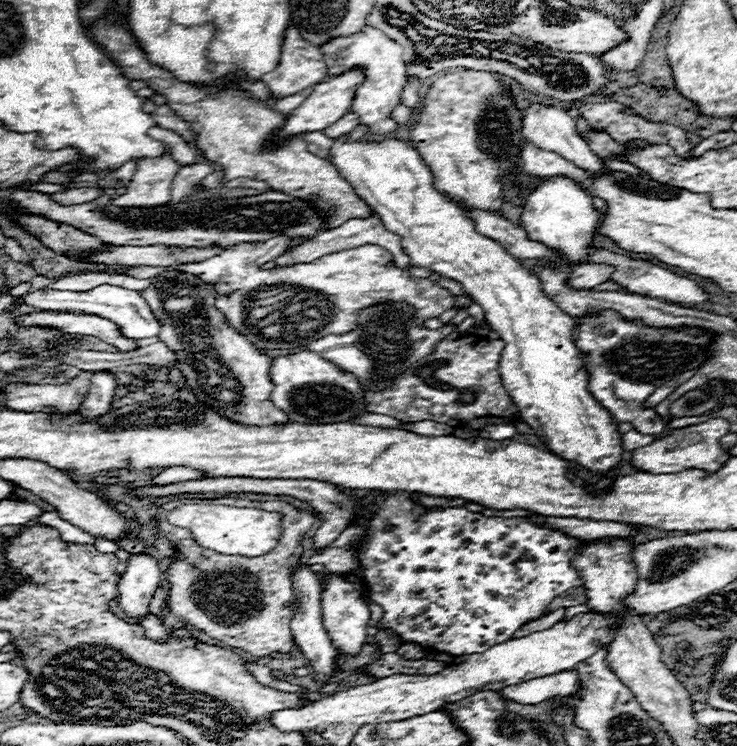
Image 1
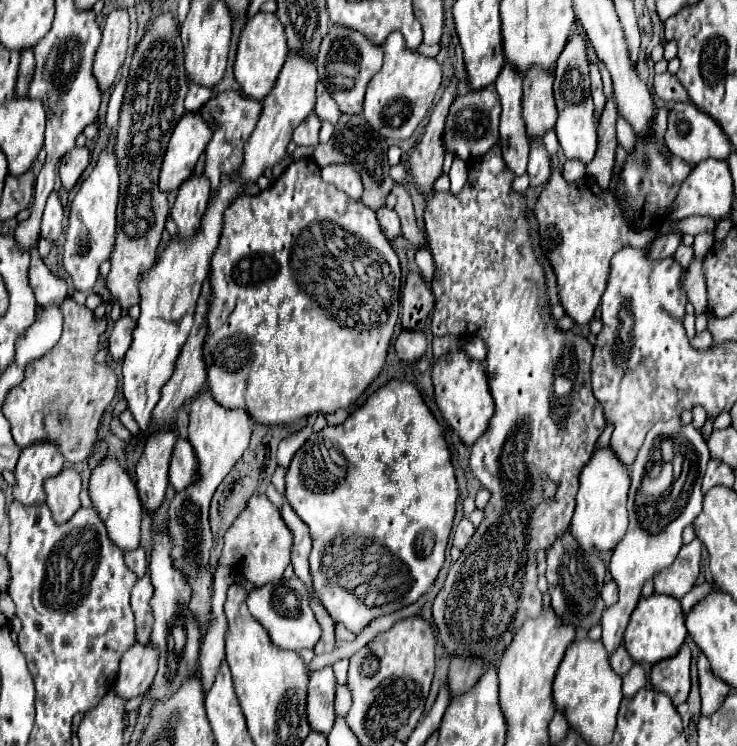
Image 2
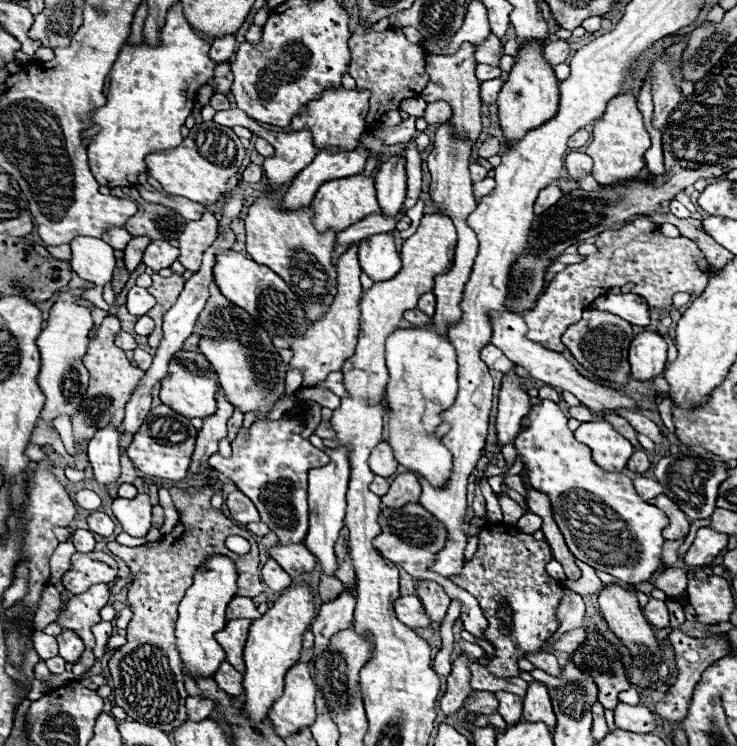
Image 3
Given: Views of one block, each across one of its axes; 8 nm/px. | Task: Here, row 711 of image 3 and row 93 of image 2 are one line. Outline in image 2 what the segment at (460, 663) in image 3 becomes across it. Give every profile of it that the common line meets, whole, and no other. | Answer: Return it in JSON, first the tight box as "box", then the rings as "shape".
{"box":[410,78,458,194],"shape":[[[452,78],[430,114],[430,120],[426,124],[420,144],[416,146],[416,150],[410,156],[410,174],[416,182],[416,186],[424,194],[432,194],[432,184],[442,172],[444,124],[446,124],[450,106],[456,100],[456,94],[458,94],[458,80]]]}

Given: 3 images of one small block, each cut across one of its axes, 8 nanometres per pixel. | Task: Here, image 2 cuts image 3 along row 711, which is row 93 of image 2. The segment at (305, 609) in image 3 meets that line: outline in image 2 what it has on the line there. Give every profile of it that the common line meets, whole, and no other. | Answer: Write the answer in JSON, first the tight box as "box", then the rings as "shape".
{"box":[234,12,288,102],"shape":[[[258,12],[256,16],[248,18],[238,40],[238,52],[236,52],[236,64],[234,64],[234,76],[242,86],[242,92],[252,100],[262,102],[274,88],[278,74],[282,70],[282,64],[286,62],[286,56],[288,56],[288,46],[284,40],[284,26],[280,24],[278,16]]]}

